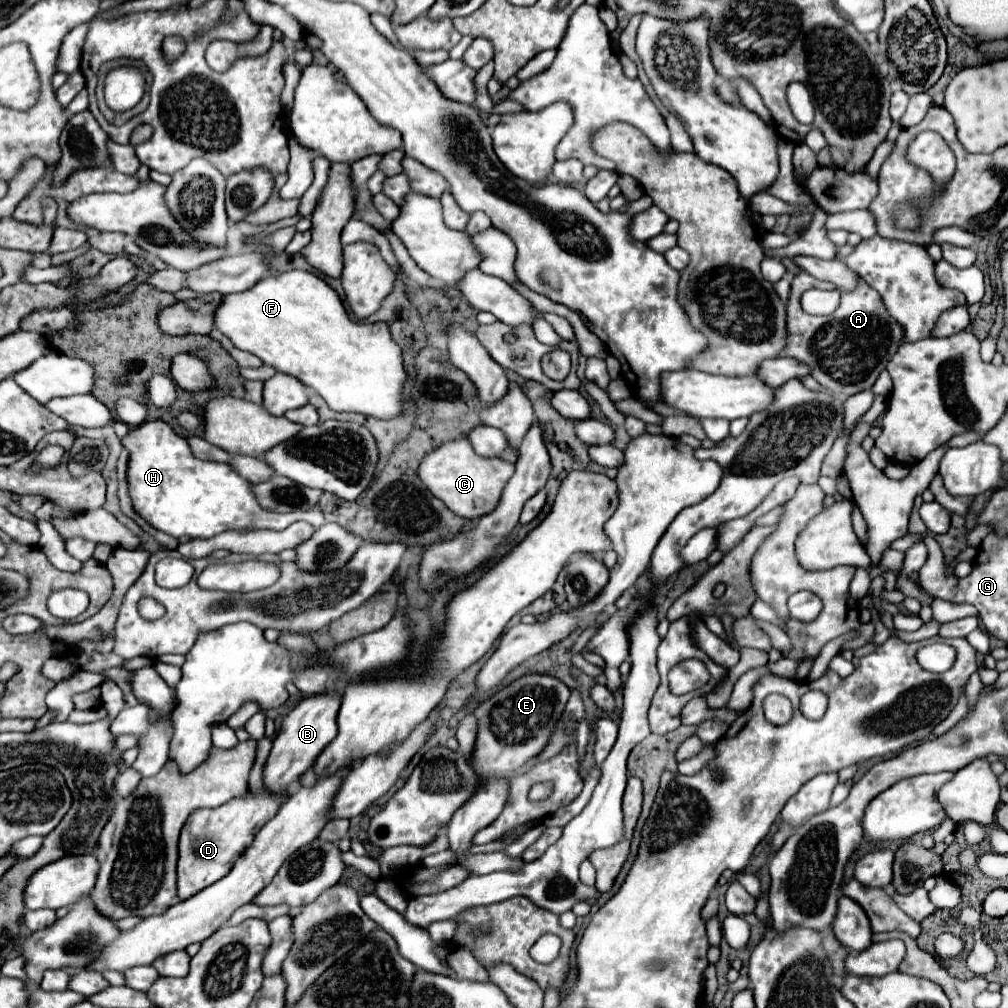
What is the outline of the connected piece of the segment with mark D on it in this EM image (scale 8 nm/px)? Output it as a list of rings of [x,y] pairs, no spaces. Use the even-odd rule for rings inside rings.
[[[263,789],[257,797],[247,793],[241,799],[233,799],[217,809],[197,809],[181,829],[179,839],[179,863],[177,863],[177,895],[189,899],[201,889],[213,885],[225,877],[239,855],[251,845],[251,837],[277,813],[283,797],[269,795]]]

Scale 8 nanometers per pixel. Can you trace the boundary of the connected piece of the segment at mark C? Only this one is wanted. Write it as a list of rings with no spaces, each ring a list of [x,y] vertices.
[[[455,439],[449,443],[443,443],[433,453],[425,455],[425,459],[419,465],[419,479],[423,485],[441,499],[453,513],[465,517],[465,519],[481,519],[491,509],[497,507],[503,487],[515,473],[515,467],[501,459],[487,459],[473,451],[469,439]]]

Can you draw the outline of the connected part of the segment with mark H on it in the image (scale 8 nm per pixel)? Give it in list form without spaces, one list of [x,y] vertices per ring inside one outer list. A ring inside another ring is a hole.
[[[151,421],[133,429],[123,447],[131,453],[129,461],[129,493],[135,511],[155,529],[173,537],[213,537],[225,529],[285,529],[295,521],[307,521],[319,529],[325,519],[319,507],[301,513],[273,513],[259,507],[251,495],[251,483],[235,473],[227,463],[201,461],[191,453],[189,443],[179,437],[167,423]]]

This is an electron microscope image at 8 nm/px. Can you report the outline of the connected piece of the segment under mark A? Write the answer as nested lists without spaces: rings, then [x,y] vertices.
[[[805,271],[795,275],[787,303],[789,343],[785,355],[807,363],[811,367],[811,375],[833,393],[843,393],[849,397],[859,391],[871,389],[879,373],[895,355],[897,347],[903,343],[903,327],[899,327],[899,323],[895,323],[895,319],[887,315],[883,299],[879,299],[879,293],[865,281],[861,281],[853,293],[843,293],[839,307],[831,315],[809,315],[801,309],[801,295],[803,291],[813,287],[835,289],[833,283],[819,281]]]

